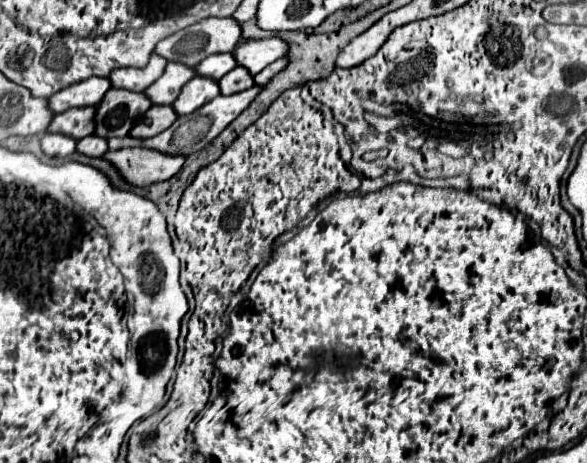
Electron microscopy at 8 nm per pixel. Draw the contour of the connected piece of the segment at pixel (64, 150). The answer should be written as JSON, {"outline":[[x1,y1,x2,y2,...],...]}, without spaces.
{"outline":[[44,133,42,135,42,151,48,157,68,157,76,151,76,141,68,135]]}

